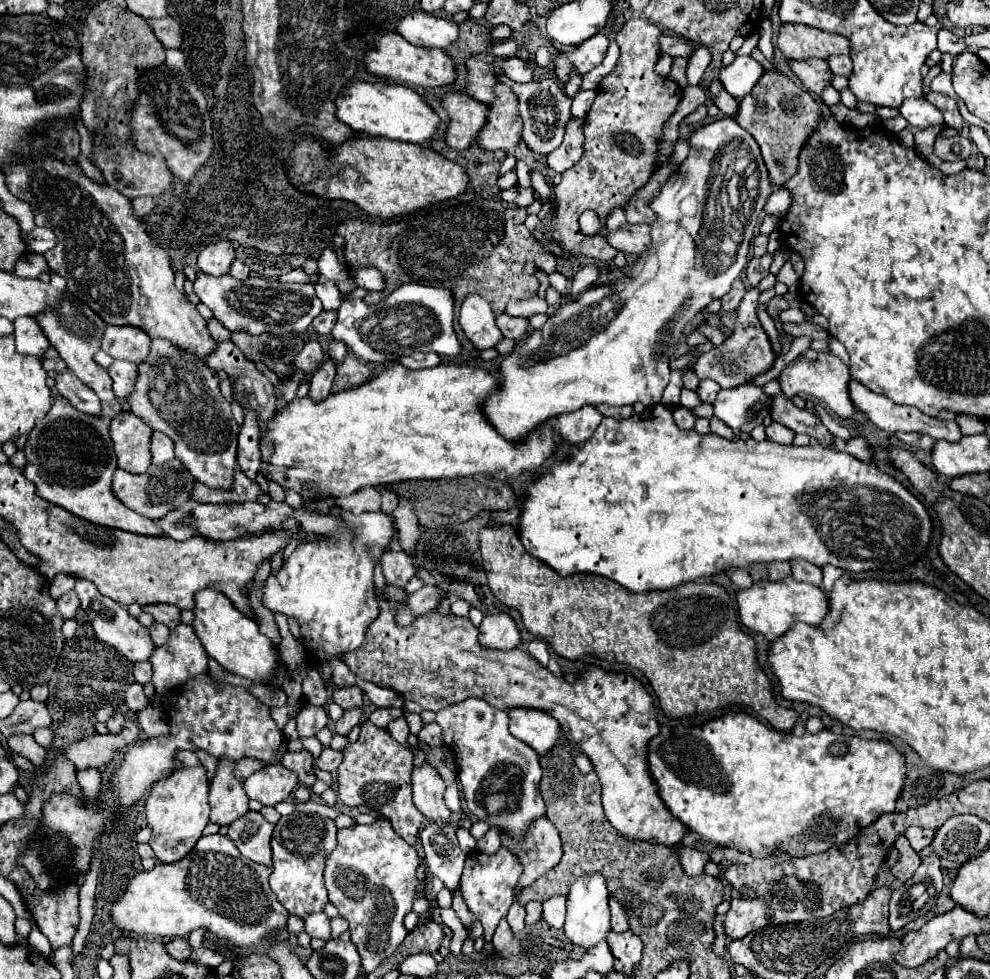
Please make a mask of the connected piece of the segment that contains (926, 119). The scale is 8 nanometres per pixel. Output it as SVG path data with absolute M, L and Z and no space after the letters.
M909 98L905 104L901 104L899 114L915 128L927 128L943 124L943 114L933 104L929 104L925 98Z

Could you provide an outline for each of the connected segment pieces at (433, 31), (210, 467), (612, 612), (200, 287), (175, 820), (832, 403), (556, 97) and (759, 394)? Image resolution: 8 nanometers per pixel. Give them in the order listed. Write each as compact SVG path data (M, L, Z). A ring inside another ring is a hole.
M409 12L395 24L395 32L399 32L405 40L411 44L423 46L423 48L447 48L457 40L459 26L445 20L437 18L425 12Z
M151 340L149 360L137 364L137 384L135 390L127 396L131 412L145 420L151 430L159 430L167 434L175 444L175 458L183 464L183 468L201 484L213 490L229 490L235 480L237 466L237 434L239 426L231 414L229 402L221 396L219 376L203 362L197 360L191 352L181 352L181 348L173 348L169 340Z
M489 526L489 528L483 528L481 530L481 536L479 536L479 542L481 542L481 558L483 558L483 570L487 574L487 580L489 580L489 588L491 592L495 594L497 600L501 600L505 606L517 610L521 614L521 620L525 624L525 630L531 632L533 636L539 636L543 638L559 656L567 658L567 660L579 660L581 656L589 654L589 656L595 656L595 658L601 658L601 660L617 660L621 664L627 664L627 666L633 666L637 670L643 672L643 676L649 680L657 700L659 700L659 708L663 710L663 714L667 718L689 718L693 714L701 714L705 710L713 710L713 708L723 708L723 706L729 706L729 704L739 704L739 706L749 706L751 710L755 710L761 718L765 718L775 730L781 730L781 732L787 732L793 728L795 720L797 720L797 712L795 710L787 710L787 708L781 708L777 706L777 702L773 700L771 696L771 682L769 678L761 672L761 668L757 666L757 660L755 660L755 642L751 636L747 636L741 628L739 628L739 622L737 622L737 604L735 604L735 598L729 596L721 586L713 584L713 582L689 582L689 584L681 584L677 588L669 588L665 592L643 592L643 594L637 594L637 592L629 592L627 588L623 588L621 584L609 580L609 578L601 578L601 576L593 576L593 574L573 574L573 576L559 576L555 570L551 570L547 564L543 564L541 560L529 556L529 552L523 548L521 540L519 540L519 534L513 526Z
M197 272L193 282L193 292L199 300L213 312L213 316L227 330L243 330L249 334L305 334L313 318L323 310L321 300L315 296L313 284L283 284L271 278L233 280L233 276L223 274L221 278Z
M203 766L177 768L169 778L157 782L151 788L151 794L145 804L145 812L147 812L147 824L153 830L149 846L153 848L155 858L159 862L173 864L191 852L191 848L201 838L203 828L209 822L211 806L207 796L209 796L209 782Z
M807 350L805 354L797 356L781 374L779 374L779 384L781 384L781 392L785 394L785 398L793 398L795 394L805 394L805 396L813 396L823 400L833 412L837 412L841 418L851 418L855 414L853 402L849 398L849 368L835 356L835 354L827 354L827 352L815 352L815 350Z
M497 72L497 80L501 84L509 84L509 88L513 88L513 92L517 92L517 100L519 100L519 116L523 120L523 142L527 144L527 148L531 148L533 152L547 156L551 154L565 136L565 128L567 122L571 120L571 102L565 96L565 90L561 84L557 84L557 80L553 78L545 78L539 82L527 82L527 84L517 84L513 80L509 80L503 72Z
M741 384L721 390L713 402L713 416L733 430L751 432L769 416L769 400L759 386Z

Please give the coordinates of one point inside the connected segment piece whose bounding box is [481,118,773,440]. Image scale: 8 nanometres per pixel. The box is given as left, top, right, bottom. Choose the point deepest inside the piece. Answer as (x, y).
(598, 349)

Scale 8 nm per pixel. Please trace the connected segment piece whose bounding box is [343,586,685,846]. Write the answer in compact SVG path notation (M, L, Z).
M387 586L389 600L383 600L379 596L379 618L367 628L365 642L361 648L345 654L343 662L349 666L353 674L357 674L363 680L369 680L377 686L391 688L399 692L405 700L419 702L423 710L439 712L441 708L461 702L469 696L483 698L489 706L495 708L541 708L549 716L553 716L563 734L583 752L589 756L599 782L603 786L603 810L607 820L613 824L613 828L631 840L647 840L653 844L673 846L681 842L685 834L685 826L667 810L665 802L659 798L657 784L651 778L649 762L647 762L647 744L653 736L659 734L657 724L657 708L653 706L653 698L647 694L643 684L629 676L629 674L611 674L603 668L589 666L581 678L577 678L573 684L569 684L565 678L555 678L547 668L543 668L533 656L523 652L521 648L515 650L485 650L477 642L477 628L469 622L469 618L459 616L441 616L437 612L429 612L423 618L417 618L411 626L397 626L395 624L395 608L401 604L401 600L407 596L401 588Z

